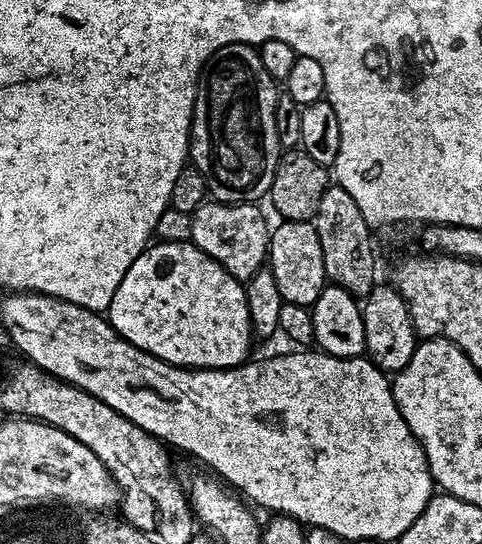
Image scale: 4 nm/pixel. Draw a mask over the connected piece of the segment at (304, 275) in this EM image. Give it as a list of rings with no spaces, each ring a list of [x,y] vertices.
[[[290,220],[277,222],[268,236],[267,270],[274,273],[278,293],[285,303],[311,308],[324,292],[326,280],[322,265],[322,241],[318,241],[315,222],[309,220]]]

